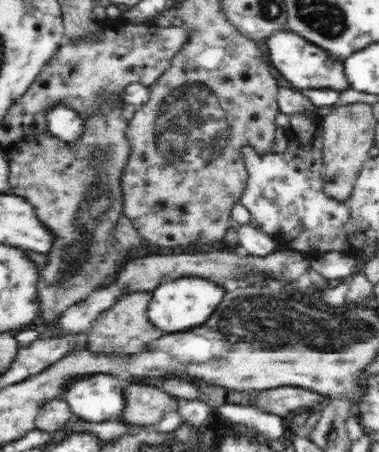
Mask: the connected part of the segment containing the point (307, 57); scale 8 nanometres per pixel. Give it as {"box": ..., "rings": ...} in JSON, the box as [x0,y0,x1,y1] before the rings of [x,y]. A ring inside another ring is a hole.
{"box":[267,30,350,93],"rings":[[[288,30],[278,31],[267,38],[267,48],[273,66],[285,76],[285,80],[289,80],[299,90],[321,88],[342,93],[350,88],[350,82],[346,80],[345,62],[331,60],[324,49],[296,33]]]}

